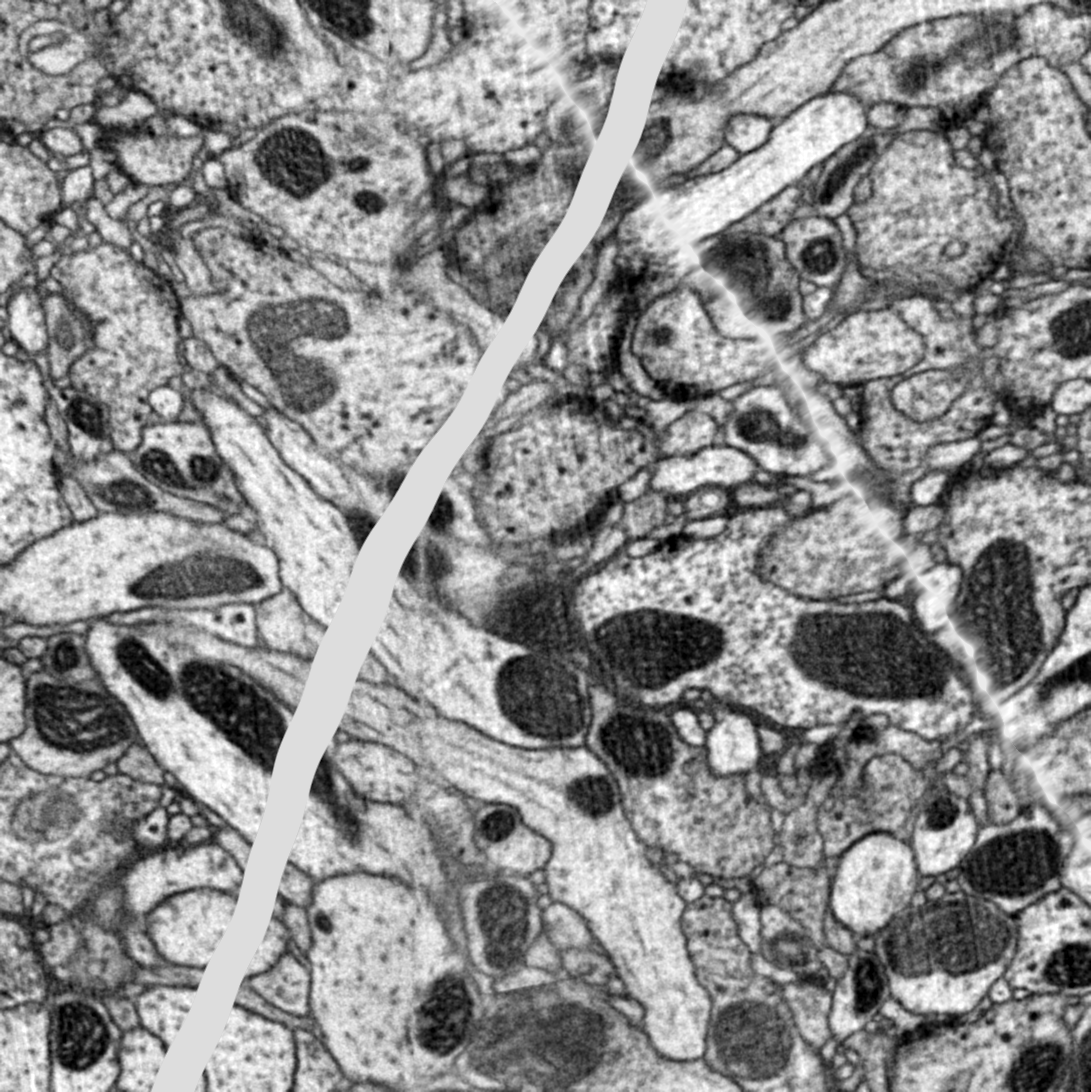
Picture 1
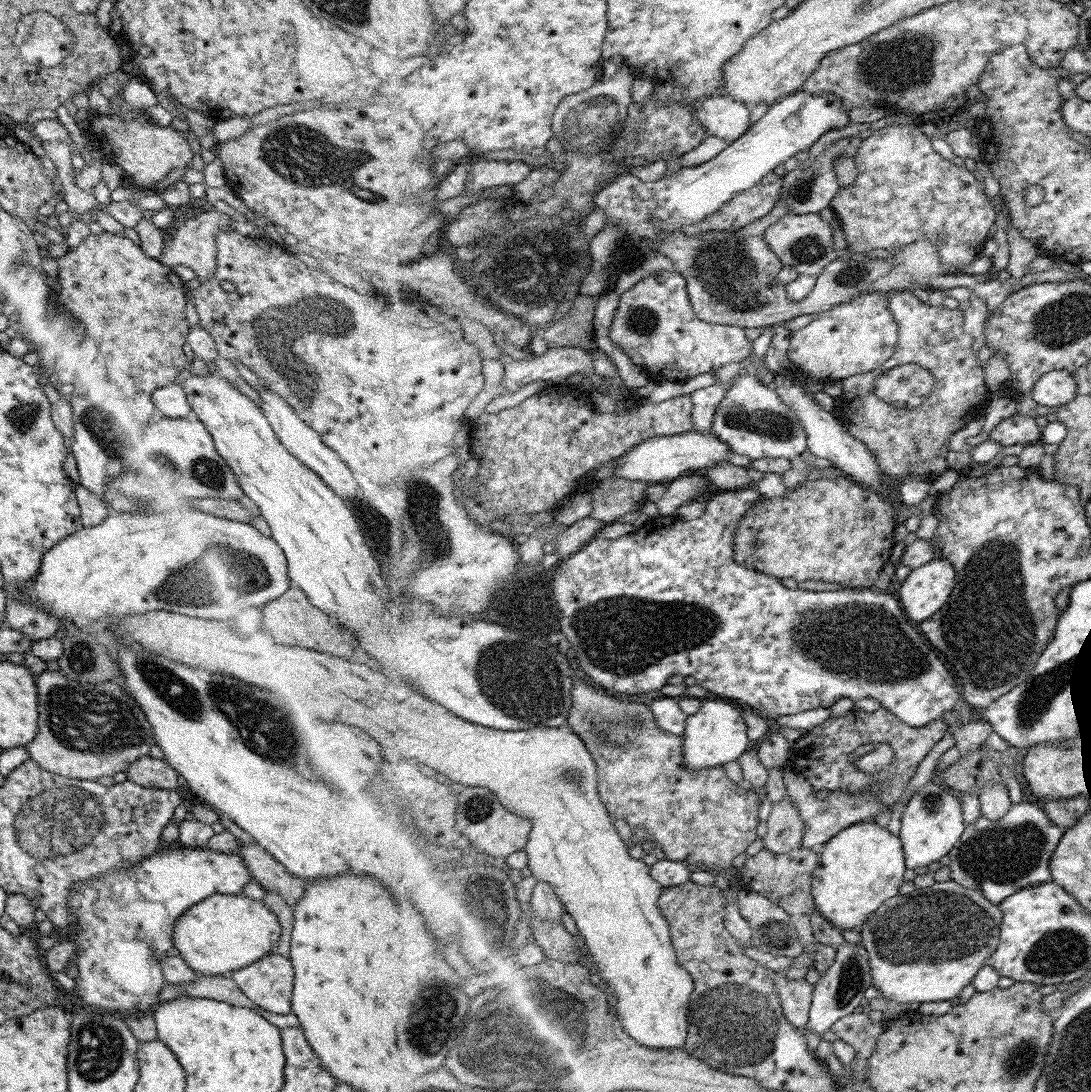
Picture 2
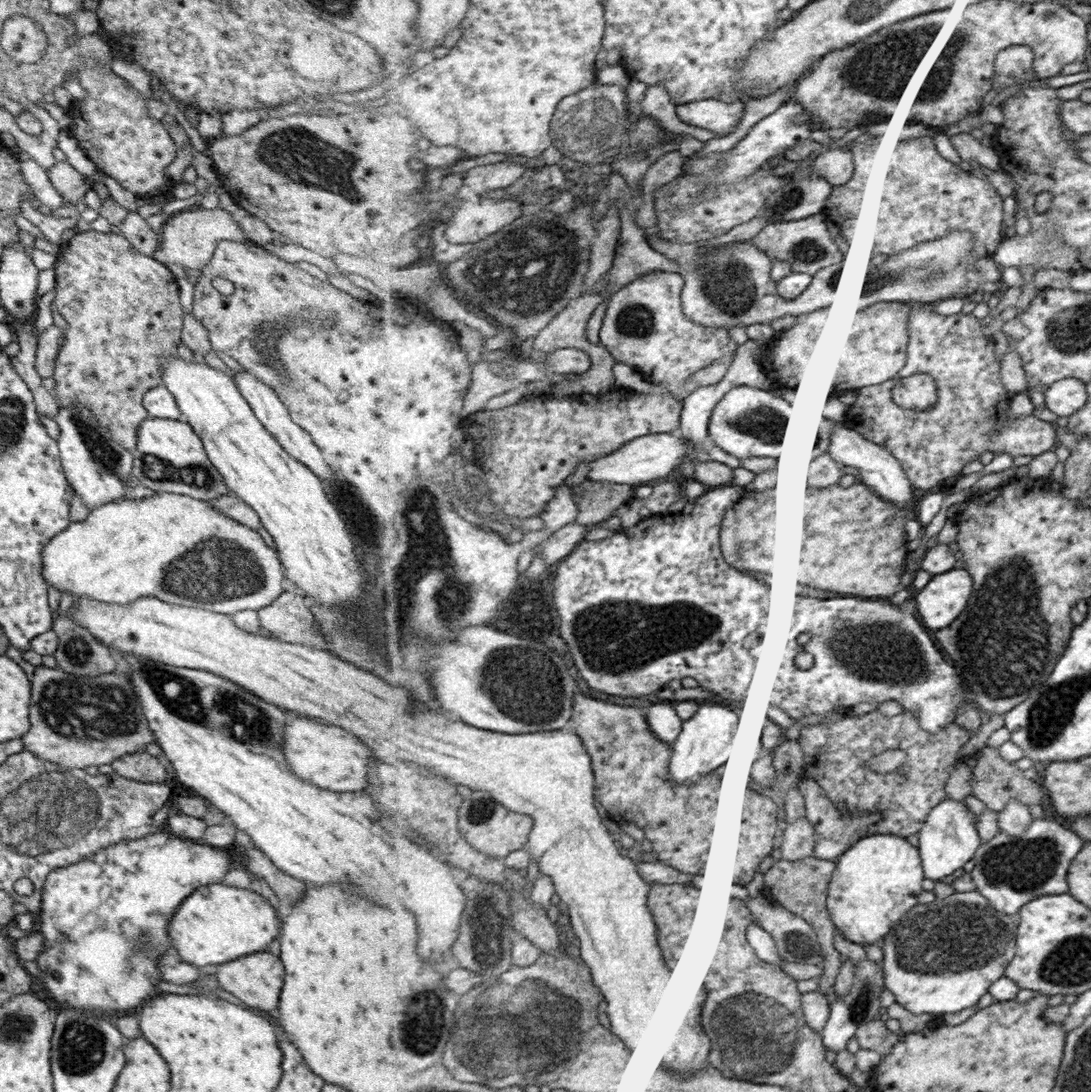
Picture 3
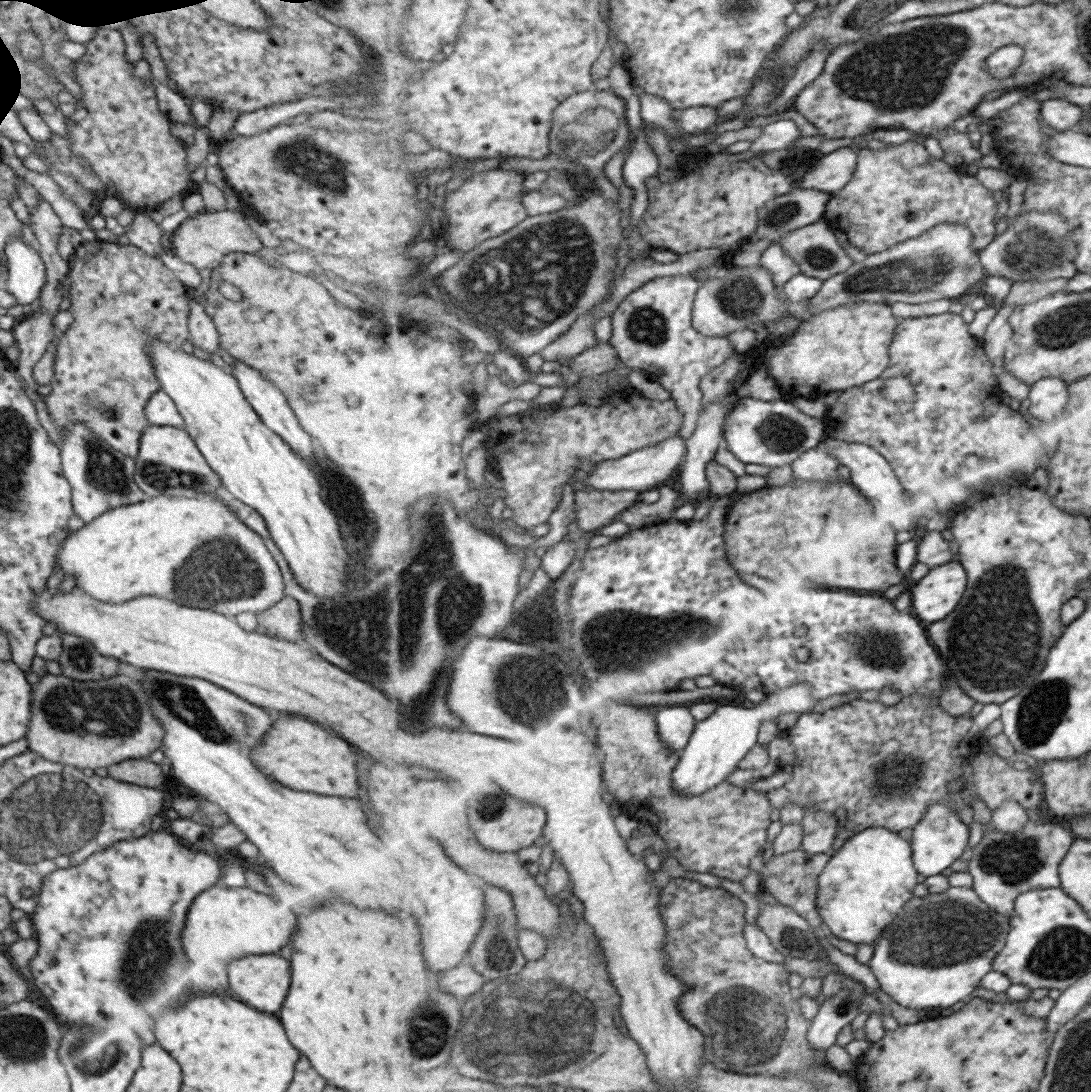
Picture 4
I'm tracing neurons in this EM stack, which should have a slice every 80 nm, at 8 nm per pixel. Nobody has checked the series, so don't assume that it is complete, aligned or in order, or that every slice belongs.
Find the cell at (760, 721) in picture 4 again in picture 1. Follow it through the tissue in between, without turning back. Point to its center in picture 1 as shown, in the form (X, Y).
(735, 745)

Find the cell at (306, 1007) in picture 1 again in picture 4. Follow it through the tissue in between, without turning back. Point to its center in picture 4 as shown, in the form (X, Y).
(262, 982)

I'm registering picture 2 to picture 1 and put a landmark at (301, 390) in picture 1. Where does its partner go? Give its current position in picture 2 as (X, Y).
(308, 387)

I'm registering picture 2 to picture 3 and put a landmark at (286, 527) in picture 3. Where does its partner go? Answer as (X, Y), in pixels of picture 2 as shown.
(292, 525)

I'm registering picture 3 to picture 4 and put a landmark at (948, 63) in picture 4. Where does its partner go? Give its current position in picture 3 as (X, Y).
(957, 61)

